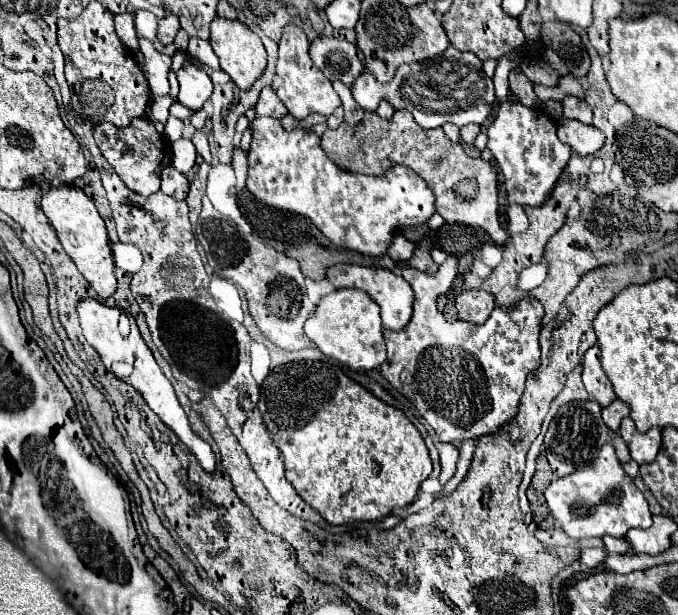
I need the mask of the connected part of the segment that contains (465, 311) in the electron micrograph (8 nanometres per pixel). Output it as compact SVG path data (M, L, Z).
M461 291L457 295L455 307L457 307L459 319L479 325L485 319L489 319L495 303L493 303L493 295L487 291Z

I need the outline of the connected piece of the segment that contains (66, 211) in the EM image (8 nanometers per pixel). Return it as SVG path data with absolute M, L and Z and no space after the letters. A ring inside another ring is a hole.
M61 185L61 187L49 187L43 193L41 209L47 215L49 223L55 227L63 249L73 259L73 263L77 265L81 275L89 281L91 289L95 289L97 295L103 299L111 297L117 289L115 265L113 265L113 255L109 249L105 221L97 213L93 201L83 193L83 189L73 187L73 185Z

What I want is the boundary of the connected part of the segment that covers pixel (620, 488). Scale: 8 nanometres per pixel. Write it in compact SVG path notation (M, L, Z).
M603 445L593 467L575 471L567 477L557 477L545 491L551 515L571 539L587 537L623 537L629 529L651 527L651 513L643 493L625 475L611 445Z

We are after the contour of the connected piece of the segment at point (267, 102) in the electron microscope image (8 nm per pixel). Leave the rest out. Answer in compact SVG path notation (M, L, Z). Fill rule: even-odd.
M265 87L261 91L261 97L255 105L255 111L257 115L267 115L267 117L273 117L273 119L281 119L285 113L287 113L287 107L283 105L283 101L275 95L275 91L271 87Z

